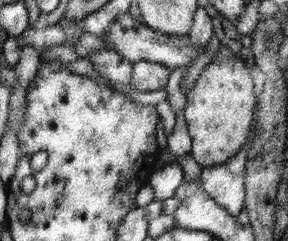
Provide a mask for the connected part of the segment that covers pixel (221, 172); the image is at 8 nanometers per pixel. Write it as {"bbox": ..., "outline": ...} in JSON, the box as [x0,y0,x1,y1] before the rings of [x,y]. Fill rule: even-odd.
{"bbox":[200,140,251,217],"outline":[[[246,140],[242,152],[224,164],[204,167],[200,177],[204,192],[235,217],[245,208],[245,164],[250,148],[251,140]]]}

